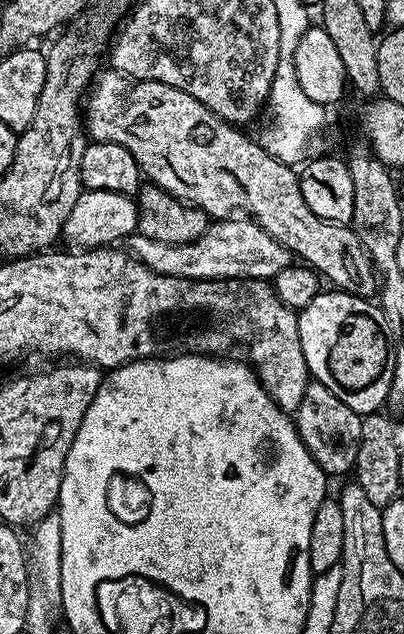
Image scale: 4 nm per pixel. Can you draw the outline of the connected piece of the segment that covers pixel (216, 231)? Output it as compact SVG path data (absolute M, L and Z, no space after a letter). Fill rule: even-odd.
M229 217L209 222L206 233L192 243L167 243L154 241L142 234L128 236L126 247L136 260L149 267L154 273L162 273L166 277L182 277L183 279L263 279L271 281L282 269L286 269L293 262L292 252L287 251L278 241L266 233L255 221L247 217Z

